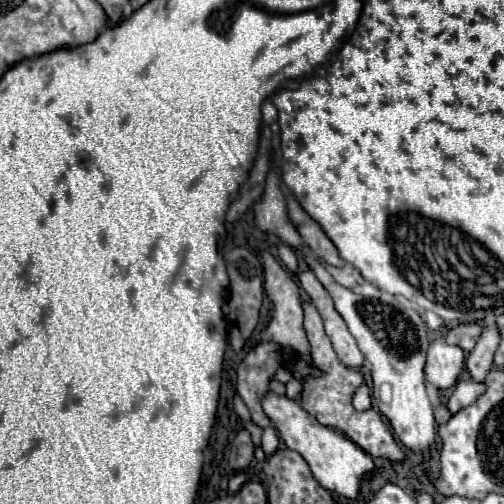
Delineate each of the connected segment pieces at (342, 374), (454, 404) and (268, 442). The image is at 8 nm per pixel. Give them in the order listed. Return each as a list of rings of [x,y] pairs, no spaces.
[[[305,301],[305,331],[309,335],[309,343],[311,343],[311,351],[313,351],[313,361],[327,375],[319,377],[319,379],[307,379],[305,381],[301,407],[307,413],[311,413],[321,425],[327,425],[327,427],[333,427],[333,429],[341,429],[353,443],[357,443],[371,457],[383,457],[387,461],[405,461],[407,455],[397,445],[397,441],[395,441],[393,433],[389,431],[387,423],[383,421],[381,413],[377,413],[375,409],[369,409],[369,411],[363,411],[363,413],[353,409],[351,395],[353,395],[355,387],[359,387],[363,383],[363,375],[357,369],[345,367],[337,359],[329,337],[323,333],[323,323],[321,323],[321,317],[317,315],[317,309],[313,305],[309,305],[307,301]]]
[[[459,381],[459,383],[455,385],[453,395],[451,395],[449,401],[447,401],[447,409],[449,409],[449,413],[453,415],[453,413],[457,413],[459,409],[467,407],[467,405],[473,403],[473,401],[483,393],[483,391],[485,391],[485,385],[483,385],[483,383]]]
[[[267,427],[265,433],[263,433],[263,443],[261,443],[263,451],[267,455],[273,454],[279,447],[279,435],[275,431],[275,427]]]

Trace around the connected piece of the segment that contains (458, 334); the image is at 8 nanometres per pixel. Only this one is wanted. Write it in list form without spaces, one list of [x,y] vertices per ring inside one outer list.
[[[475,323],[457,325],[457,327],[453,327],[453,329],[447,333],[445,341],[447,341],[449,345],[457,345],[457,347],[461,347],[465,353],[469,353],[469,351],[475,347],[475,343],[477,343],[477,339],[481,337],[481,333],[483,333],[483,329],[481,329],[479,325],[475,325]]]

